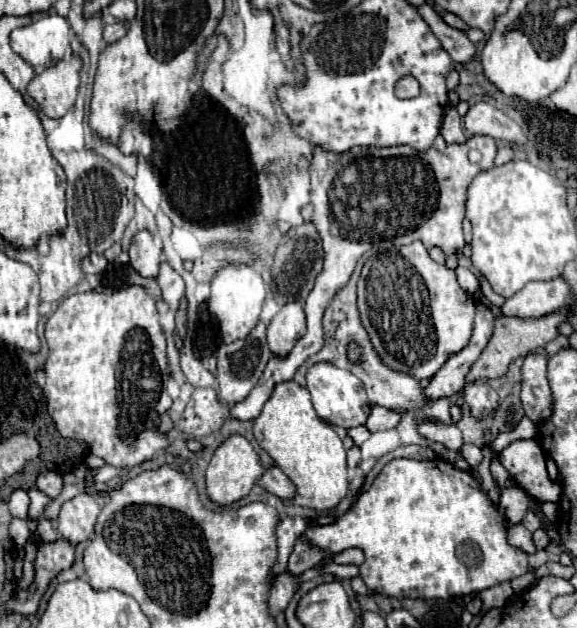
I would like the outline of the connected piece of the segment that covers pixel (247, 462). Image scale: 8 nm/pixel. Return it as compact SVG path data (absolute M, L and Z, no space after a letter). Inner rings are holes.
M230 435L226 441L218 445L218 449L212 455L212 461L206 469L206 491L212 501L218 505L232 505L234 501L246 497L254 483L264 475L266 467L260 461L258 453L250 445L250 441L244 435Z

